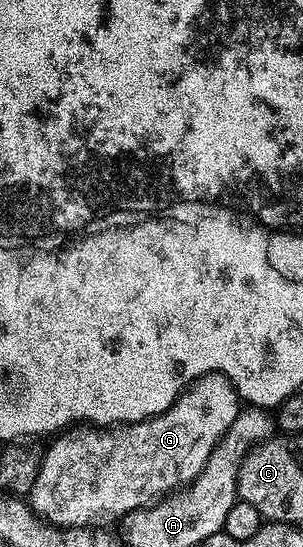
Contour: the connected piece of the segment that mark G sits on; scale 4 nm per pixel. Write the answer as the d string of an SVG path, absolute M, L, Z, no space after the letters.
M206 373L204 377L197 378L184 389L183 394L172 403L170 409L165 410L161 415L150 417L144 421L132 421L130 423L113 424L110 427L71 427L66 431L60 432L54 438L55 441L47 449L47 454L42 454L39 462L39 474L36 481L32 484L29 494L29 504L36 513L44 520L51 522L53 525L62 525L64 527L91 527L102 517L119 517L126 518L127 514L136 511L142 511L152 503L159 500L160 497L174 492L176 489L182 489L185 485L190 485L195 476L203 470L205 463L209 459L209 455L213 451L213 447L225 435L225 431L229 431L229 423L233 423L233 419L237 419L241 408L241 398L239 393L233 387L233 383L224 373Z

